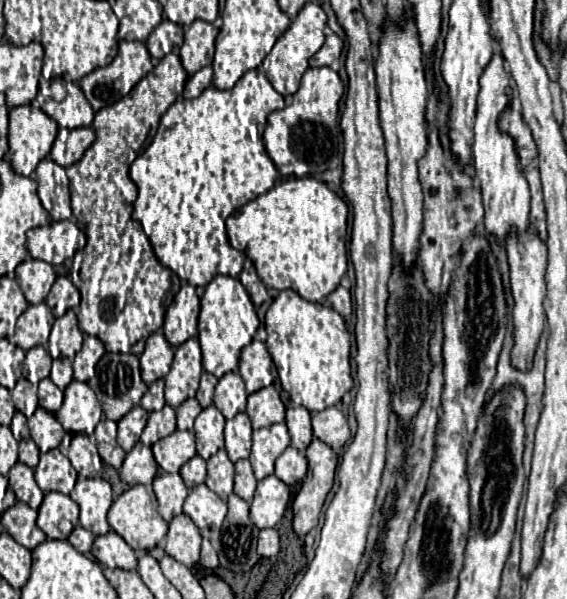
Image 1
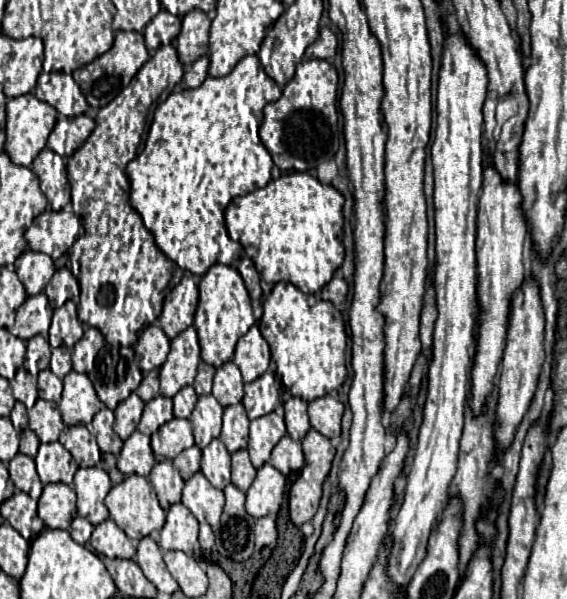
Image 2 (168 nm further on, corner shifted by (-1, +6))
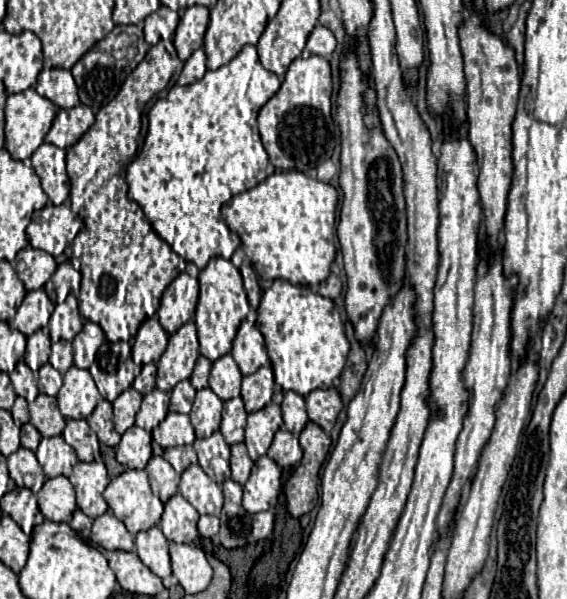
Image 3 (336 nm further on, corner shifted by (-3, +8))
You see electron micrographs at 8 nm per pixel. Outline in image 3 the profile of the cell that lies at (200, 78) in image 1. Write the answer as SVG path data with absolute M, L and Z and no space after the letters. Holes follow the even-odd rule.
M198 48L196 52L192 52L192 56L184 62L184 70L178 78L178 84L192 84L196 80L200 80L206 74L206 54L202 48Z

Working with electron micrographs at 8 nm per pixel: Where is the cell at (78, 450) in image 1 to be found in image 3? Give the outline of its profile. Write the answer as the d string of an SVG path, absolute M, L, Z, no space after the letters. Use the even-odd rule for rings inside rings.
M68 420L62 436L76 450L78 460L82 460L82 462L98 460L98 456L100 456L98 438L90 430L90 426L88 426L86 420Z

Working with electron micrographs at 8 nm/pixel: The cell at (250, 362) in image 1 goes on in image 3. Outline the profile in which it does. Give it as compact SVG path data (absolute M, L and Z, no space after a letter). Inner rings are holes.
M254 314L246 316L246 320L240 324L238 334L232 342L230 354L236 360L236 364L244 376L256 372L258 368L262 368L264 364L270 362L268 354L266 354L266 346L264 346L264 336L254 326Z

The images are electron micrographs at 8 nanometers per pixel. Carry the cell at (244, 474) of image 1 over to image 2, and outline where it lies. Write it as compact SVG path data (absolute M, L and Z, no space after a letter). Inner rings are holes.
M238 450L232 454L232 484L238 486L242 492L250 488L256 478L256 468L248 458L248 450Z

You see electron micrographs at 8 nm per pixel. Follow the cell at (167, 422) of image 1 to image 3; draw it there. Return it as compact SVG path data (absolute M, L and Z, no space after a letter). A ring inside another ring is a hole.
M154 388L152 392L148 392L142 400L142 406L136 414L136 426L144 428L144 430L152 430L156 428L164 416L168 414L168 402L170 402L170 394L162 392L158 388Z

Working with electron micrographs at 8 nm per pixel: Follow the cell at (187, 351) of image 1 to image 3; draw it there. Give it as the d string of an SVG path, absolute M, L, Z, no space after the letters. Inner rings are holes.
M186 322L174 334L170 334L168 348L156 362L158 378L156 386L164 392L170 392L180 380L190 378L198 358L198 336L194 322Z

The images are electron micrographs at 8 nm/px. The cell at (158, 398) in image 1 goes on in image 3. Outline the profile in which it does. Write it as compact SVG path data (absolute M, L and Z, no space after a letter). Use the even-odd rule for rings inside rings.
M144 364L140 376L136 376L132 384L140 394L148 394L150 390L156 388L156 366L154 364Z

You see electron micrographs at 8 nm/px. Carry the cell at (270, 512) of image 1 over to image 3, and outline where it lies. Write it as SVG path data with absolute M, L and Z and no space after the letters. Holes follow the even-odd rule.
M260 456L260 460L254 462L248 482L244 484L244 498L242 504L250 514L270 510L280 494L280 482L282 474L274 460L268 456Z

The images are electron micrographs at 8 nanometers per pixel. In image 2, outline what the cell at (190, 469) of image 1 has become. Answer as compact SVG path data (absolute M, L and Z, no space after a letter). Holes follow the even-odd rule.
M192 446L188 450L184 450L182 454L178 454L174 458L174 466L180 470L182 478L188 480L192 478L196 472L200 472L200 460L202 460L202 450L198 446Z

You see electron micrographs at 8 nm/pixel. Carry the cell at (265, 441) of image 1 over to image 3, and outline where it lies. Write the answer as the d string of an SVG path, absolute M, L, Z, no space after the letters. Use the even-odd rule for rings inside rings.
M270 402L268 408L262 408L260 412L248 414L244 444L252 460L258 460L260 456L266 454L266 450L272 444L274 432L280 430L280 426L282 426L282 412L280 406L274 402Z

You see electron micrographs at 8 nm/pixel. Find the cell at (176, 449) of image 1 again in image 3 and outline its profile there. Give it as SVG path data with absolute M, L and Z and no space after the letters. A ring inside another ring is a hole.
M168 412L168 416L152 430L152 438L162 446L182 446L194 442L194 428L188 414Z

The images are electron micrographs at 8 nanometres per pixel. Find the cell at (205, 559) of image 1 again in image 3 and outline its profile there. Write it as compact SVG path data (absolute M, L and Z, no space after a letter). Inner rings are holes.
M200 516L200 520L198 520L198 532L200 532L200 536L204 536L204 538L216 536L218 526L220 526L220 522L218 522L216 516Z

